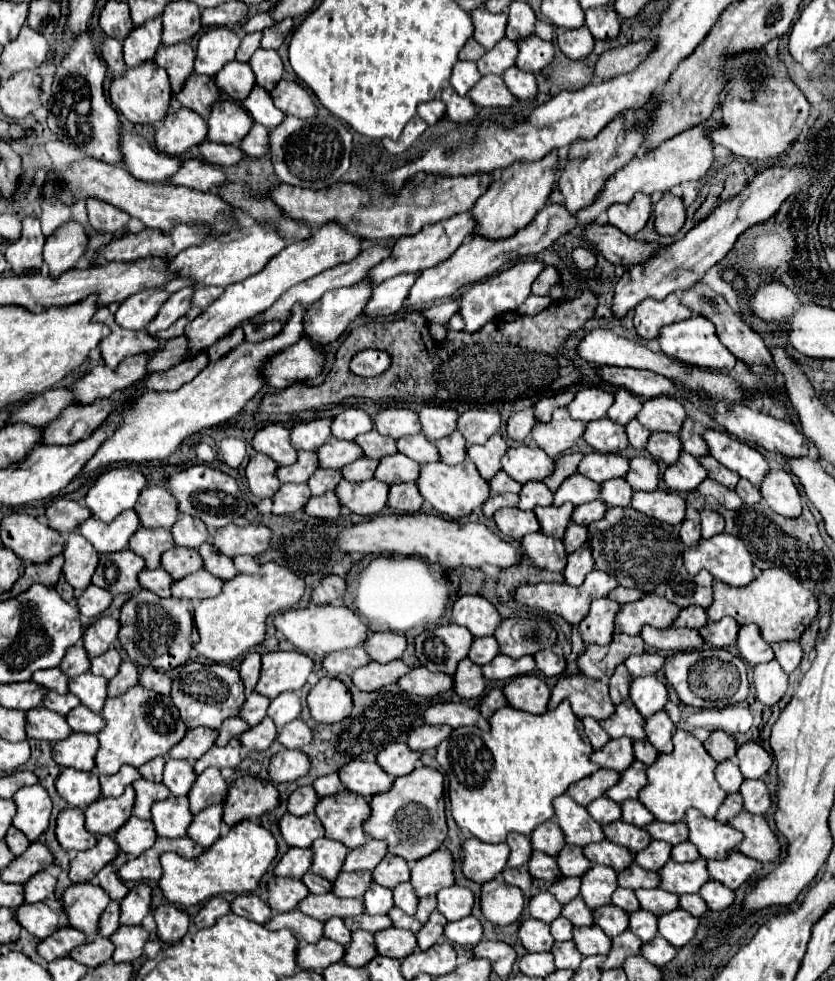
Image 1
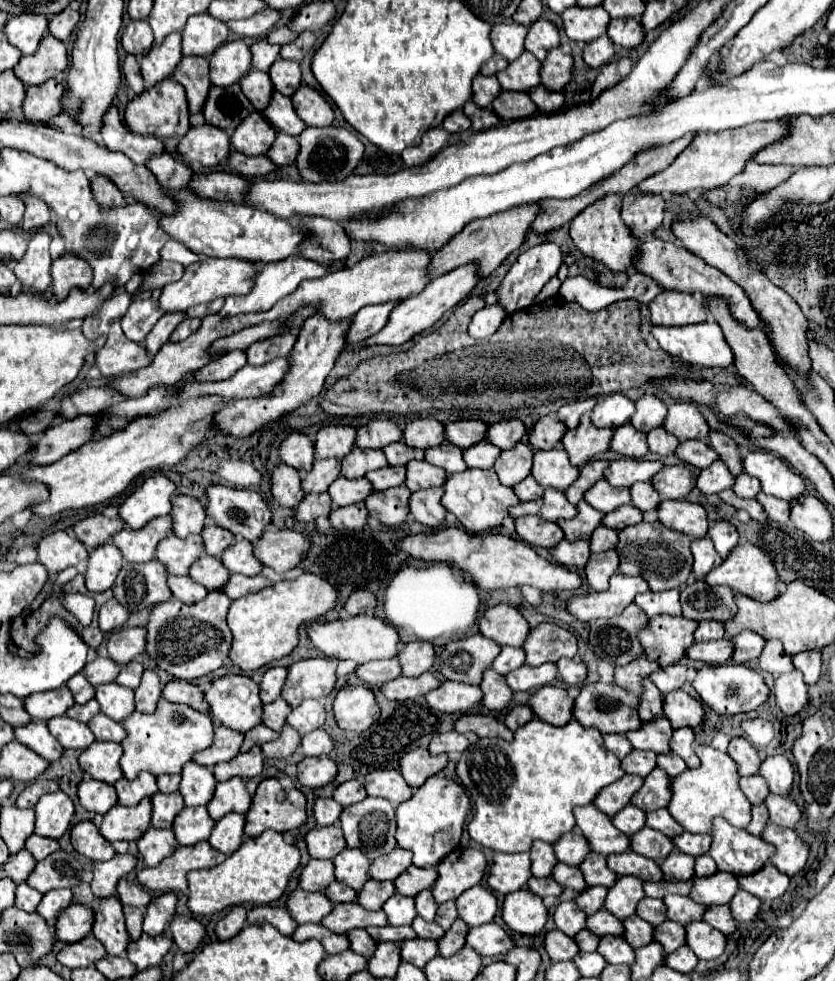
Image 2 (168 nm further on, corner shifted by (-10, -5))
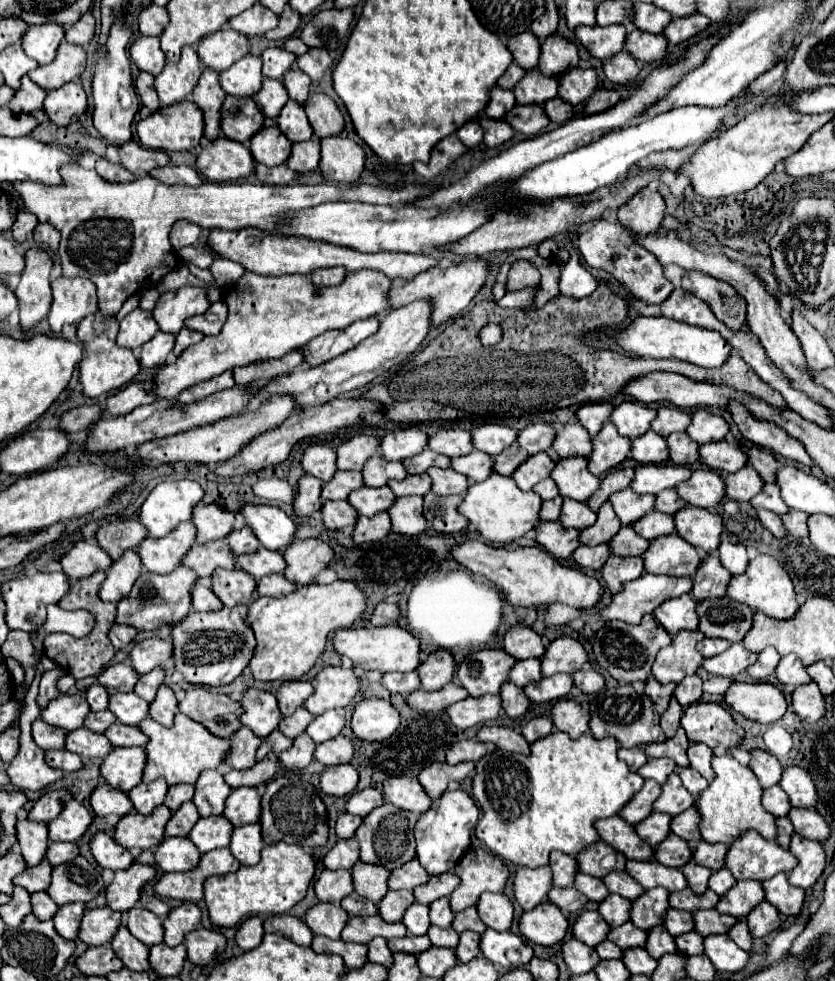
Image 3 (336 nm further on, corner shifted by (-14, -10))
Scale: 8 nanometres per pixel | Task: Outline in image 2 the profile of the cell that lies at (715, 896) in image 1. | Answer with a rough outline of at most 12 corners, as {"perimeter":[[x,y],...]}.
{"perimeter":[[737,891],[731,899],[737,923],[755,919],[761,901],[747,891]]}

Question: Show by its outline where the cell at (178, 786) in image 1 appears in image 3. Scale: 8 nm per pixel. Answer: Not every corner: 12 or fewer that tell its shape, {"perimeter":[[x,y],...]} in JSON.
{"perimeter":[[219,770],[201,772],[195,806],[201,816],[223,814],[231,786]]}

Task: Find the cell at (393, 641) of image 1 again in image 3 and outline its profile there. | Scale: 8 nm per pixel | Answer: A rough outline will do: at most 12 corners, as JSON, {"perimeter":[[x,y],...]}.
{"perimeter":[[447,650],[425,656],[417,672],[423,690],[453,680],[455,658]]}

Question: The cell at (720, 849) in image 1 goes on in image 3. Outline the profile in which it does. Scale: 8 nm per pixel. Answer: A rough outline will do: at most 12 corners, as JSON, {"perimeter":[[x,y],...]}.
{"perimeter":[[745,832],[729,846],[735,880],[769,880],[799,860],[777,842]]}

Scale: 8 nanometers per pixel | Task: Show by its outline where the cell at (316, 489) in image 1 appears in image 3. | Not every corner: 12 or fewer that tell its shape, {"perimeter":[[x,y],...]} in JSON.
{"perimeter":[[359,488],[349,504],[361,516],[375,516],[395,504],[385,488]]}

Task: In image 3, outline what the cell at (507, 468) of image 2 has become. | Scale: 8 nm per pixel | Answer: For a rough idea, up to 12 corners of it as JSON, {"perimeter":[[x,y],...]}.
{"perimeter":[[545,452],[523,462],[513,480],[525,492],[545,480],[555,462]]}

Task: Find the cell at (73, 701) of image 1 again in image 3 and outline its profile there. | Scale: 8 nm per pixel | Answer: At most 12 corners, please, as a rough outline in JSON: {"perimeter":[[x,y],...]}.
{"perimeter":[[91,712],[85,728],[93,732],[105,732],[115,724],[115,714]]}

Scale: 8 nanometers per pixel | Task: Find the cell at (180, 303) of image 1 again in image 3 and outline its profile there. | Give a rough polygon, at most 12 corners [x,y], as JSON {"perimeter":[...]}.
{"perimeter":[[157,332],[141,346],[141,366],[161,368],[175,336]]}

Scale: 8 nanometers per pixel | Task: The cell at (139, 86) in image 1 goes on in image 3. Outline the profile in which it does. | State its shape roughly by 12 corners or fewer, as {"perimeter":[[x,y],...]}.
{"perimeter":[[193,102],[159,108],[137,124],[153,150],[199,146],[203,112]]}

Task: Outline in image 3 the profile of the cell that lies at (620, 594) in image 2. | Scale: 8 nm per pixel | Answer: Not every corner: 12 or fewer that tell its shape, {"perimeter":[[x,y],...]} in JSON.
{"perimeter":[[645,574],[601,610],[639,624],[659,604],[689,594],[689,576]]}

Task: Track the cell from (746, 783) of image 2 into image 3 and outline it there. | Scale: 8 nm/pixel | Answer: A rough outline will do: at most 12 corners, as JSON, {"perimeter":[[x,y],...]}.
{"perimeter":[[779,786],[763,792],[763,806],[775,816],[787,816],[791,800]]}

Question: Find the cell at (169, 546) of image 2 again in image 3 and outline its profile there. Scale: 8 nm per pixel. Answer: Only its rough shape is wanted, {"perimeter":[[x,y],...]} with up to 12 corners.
{"perimeter":[[227,540],[195,544],[183,566],[199,578],[235,568]]}

